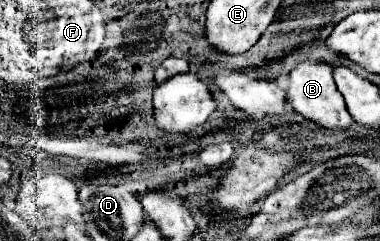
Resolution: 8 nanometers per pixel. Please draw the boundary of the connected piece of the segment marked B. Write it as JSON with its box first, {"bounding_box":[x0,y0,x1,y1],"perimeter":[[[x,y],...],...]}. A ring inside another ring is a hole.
{"bounding_box":[286,62,352,130],"perimeter":[[[300,62],[294,70],[290,70],[288,74],[288,90],[286,90],[286,100],[292,104],[292,108],[302,114],[304,118],[338,130],[338,128],[348,128],[352,124],[352,116],[346,110],[344,98],[338,92],[334,78],[332,78],[332,66],[324,64],[324,62]]]}

